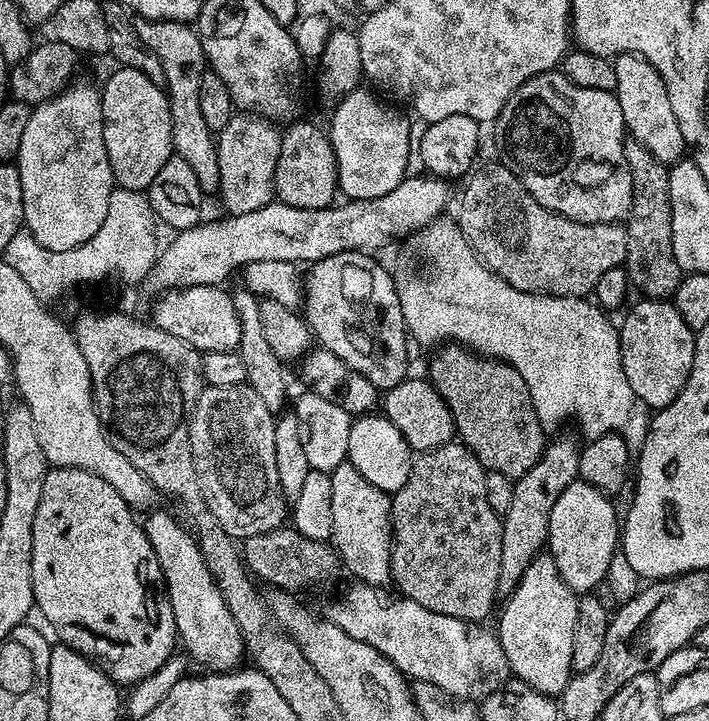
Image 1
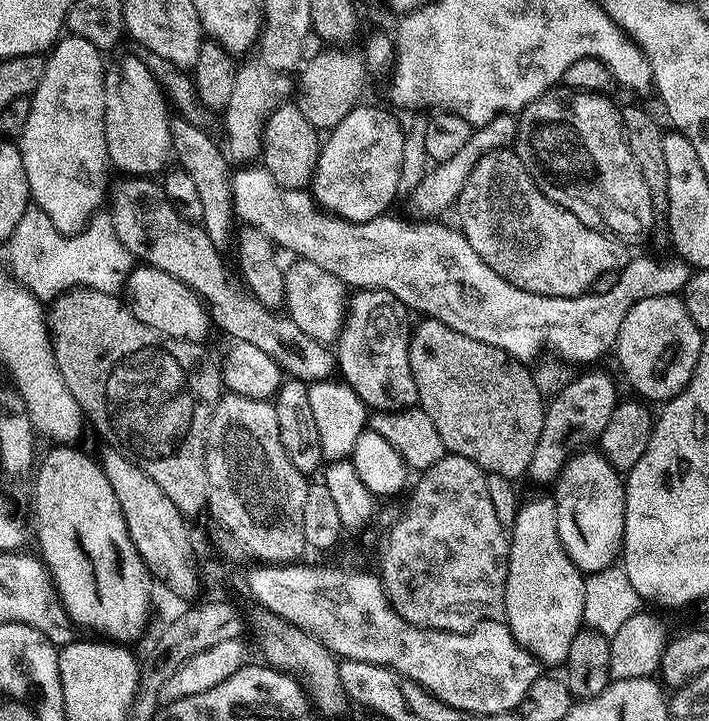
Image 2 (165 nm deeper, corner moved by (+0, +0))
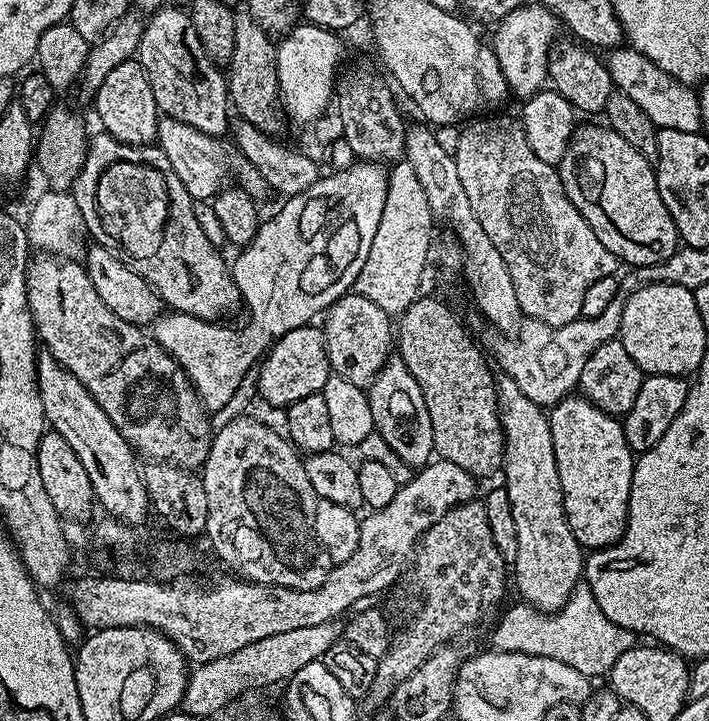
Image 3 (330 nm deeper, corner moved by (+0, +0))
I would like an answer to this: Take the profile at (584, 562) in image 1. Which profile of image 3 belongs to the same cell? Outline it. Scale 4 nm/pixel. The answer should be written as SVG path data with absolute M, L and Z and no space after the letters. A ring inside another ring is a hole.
M569 394L551 405L550 434L554 442L554 458L558 466L558 478L562 482L562 498L570 530L574 538L585 550L609 548L624 537L624 527L628 525L628 503L632 485L634 453L626 442L623 423L617 417L606 415L580 394Z

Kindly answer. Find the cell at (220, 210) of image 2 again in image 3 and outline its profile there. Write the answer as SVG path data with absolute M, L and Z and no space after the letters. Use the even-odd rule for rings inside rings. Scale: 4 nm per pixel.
M183 7L159 8L151 13L140 39L138 59L150 82L150 90L154 90L154 102L161 114L174 118L178 122L184 122L186 126L192 126L194 130L200 130L202 134L223 137L229 131L228 81L221 67L210 58L210 54L206 54L202 46L202 38L198 38L192 25L191 15Z

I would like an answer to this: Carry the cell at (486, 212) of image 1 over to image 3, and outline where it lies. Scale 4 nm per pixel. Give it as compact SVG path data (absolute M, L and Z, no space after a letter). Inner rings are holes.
M495 116L473 119L461 131L455 154L458 175L462 178L463 189L478 222L506 262L523 315L529 320L537 320L555 328L566 326L581 319L582 298L586 290L590 290L598 278L617 275L618 261L614 254L610 254L610 250L606 250L606 246L602 246L602 242L598 242L598 234L590 230L586 218L578 214L574 202L570 202L564 193L559 171L534 154L517 121L515 124L504 116Z

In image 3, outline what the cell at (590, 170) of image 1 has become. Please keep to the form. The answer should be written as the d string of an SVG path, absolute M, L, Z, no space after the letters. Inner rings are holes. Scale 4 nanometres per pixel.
M592 124L589 128L581 127L568 143L558 165L560 181L564 187L564 193L574 202L578 214L586 218L590 230L598 234L598 242L610 250L610 254L616 256L617 261L624 260L628 266L636 268L648 268L652 264L661 264L676 253L681 243L680 235L676 229L674 218L670 210L666 210L666 202L662 202L662 194L658 194L658 182L653 161L647 160L622 134L618 134L612 128Z

